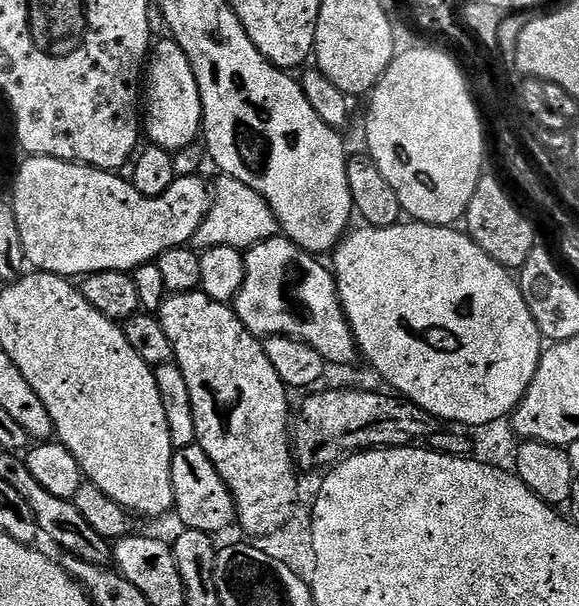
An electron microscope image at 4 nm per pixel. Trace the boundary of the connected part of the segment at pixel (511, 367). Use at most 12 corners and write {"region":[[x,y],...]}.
{"region":[[454,226],[334,249],[359,353],[472,429],[513,417],[544,337]]}

